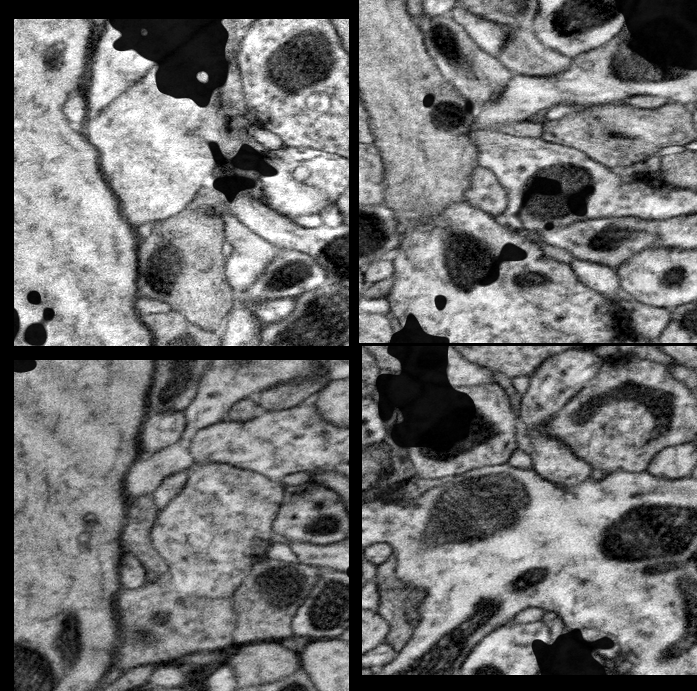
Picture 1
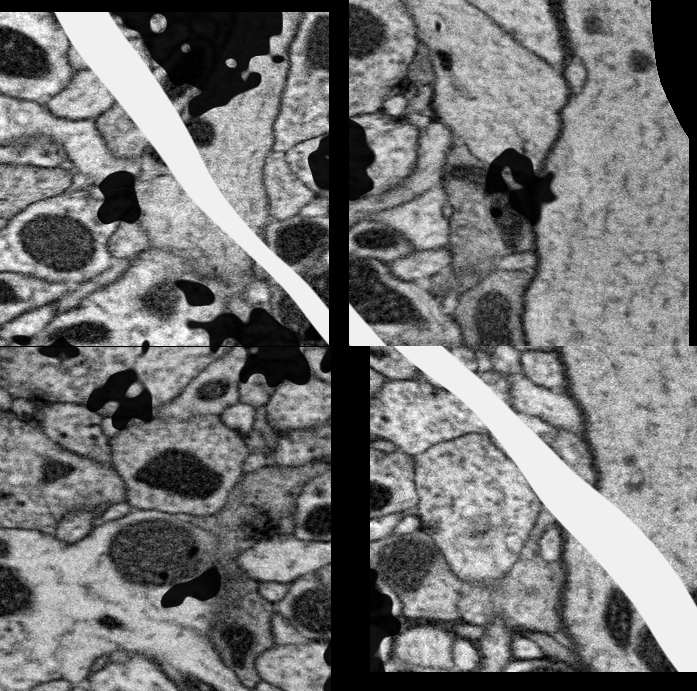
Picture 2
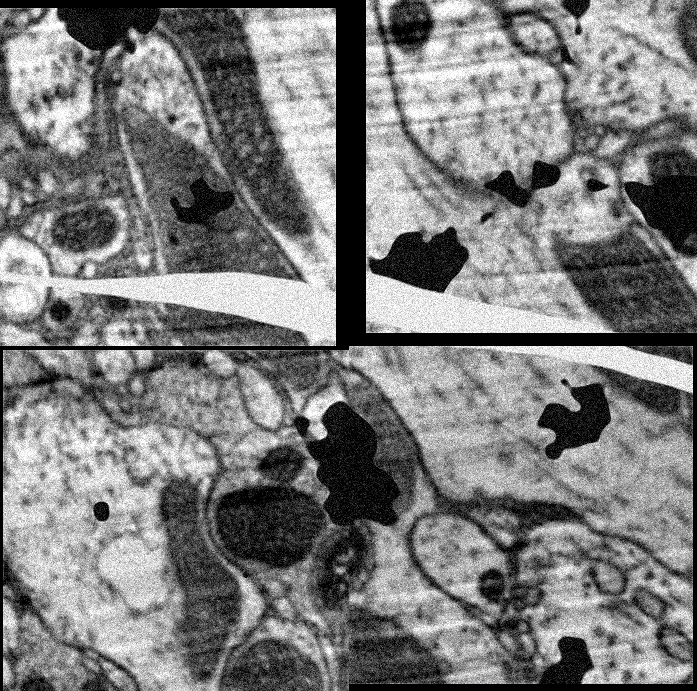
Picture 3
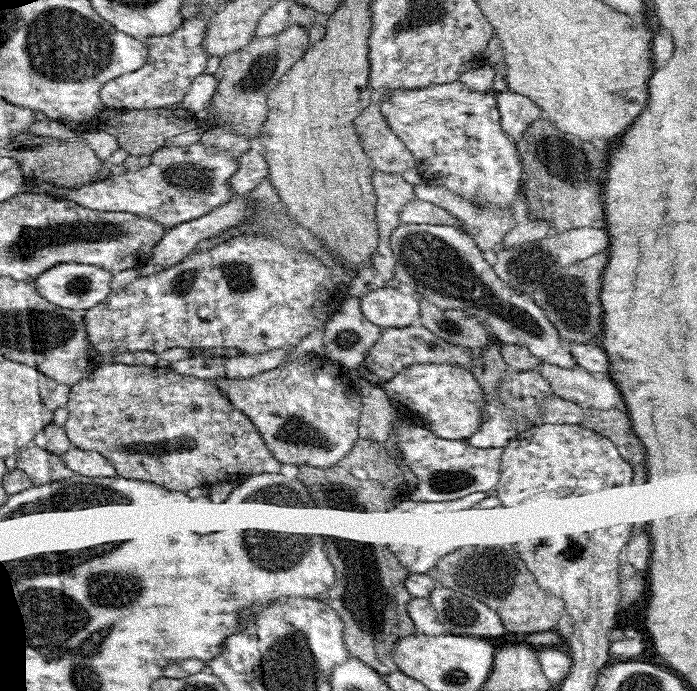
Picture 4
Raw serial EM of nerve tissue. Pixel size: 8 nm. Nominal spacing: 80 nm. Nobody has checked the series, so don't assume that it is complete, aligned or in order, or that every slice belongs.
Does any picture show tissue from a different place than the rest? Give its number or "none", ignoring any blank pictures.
3

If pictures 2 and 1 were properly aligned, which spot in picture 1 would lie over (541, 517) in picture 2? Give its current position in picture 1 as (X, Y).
(147, 548)

